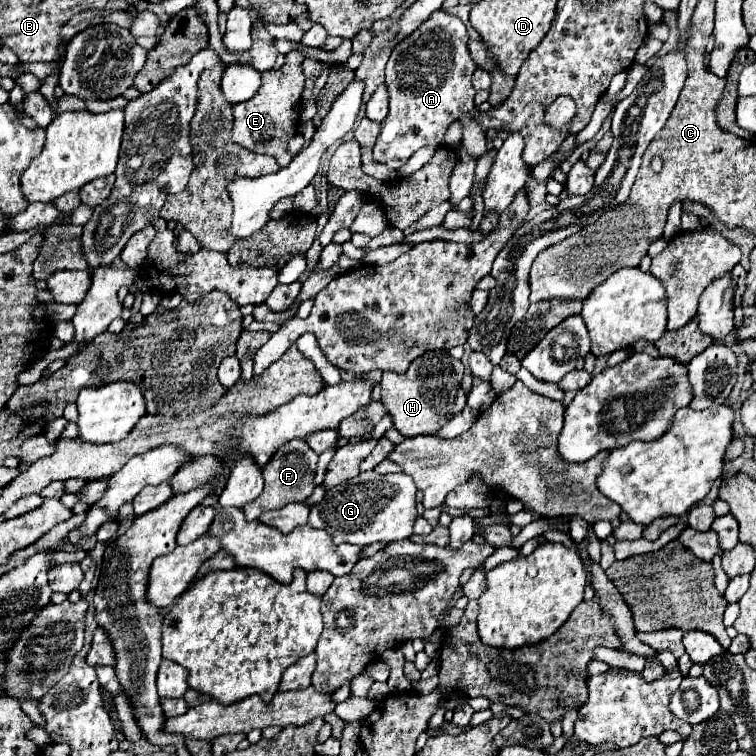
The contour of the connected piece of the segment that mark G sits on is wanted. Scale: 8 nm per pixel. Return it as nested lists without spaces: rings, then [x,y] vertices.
[[[366,471],[326,491],[324,499],[310,507],[308,525],[324,529],[336,545],[340,543],[370,545],[400,541],[412,535],[412,525],[414,519],[418,517],[414,497],[416,485],[408,475],[404,473],[378,475],[374,471]]]

